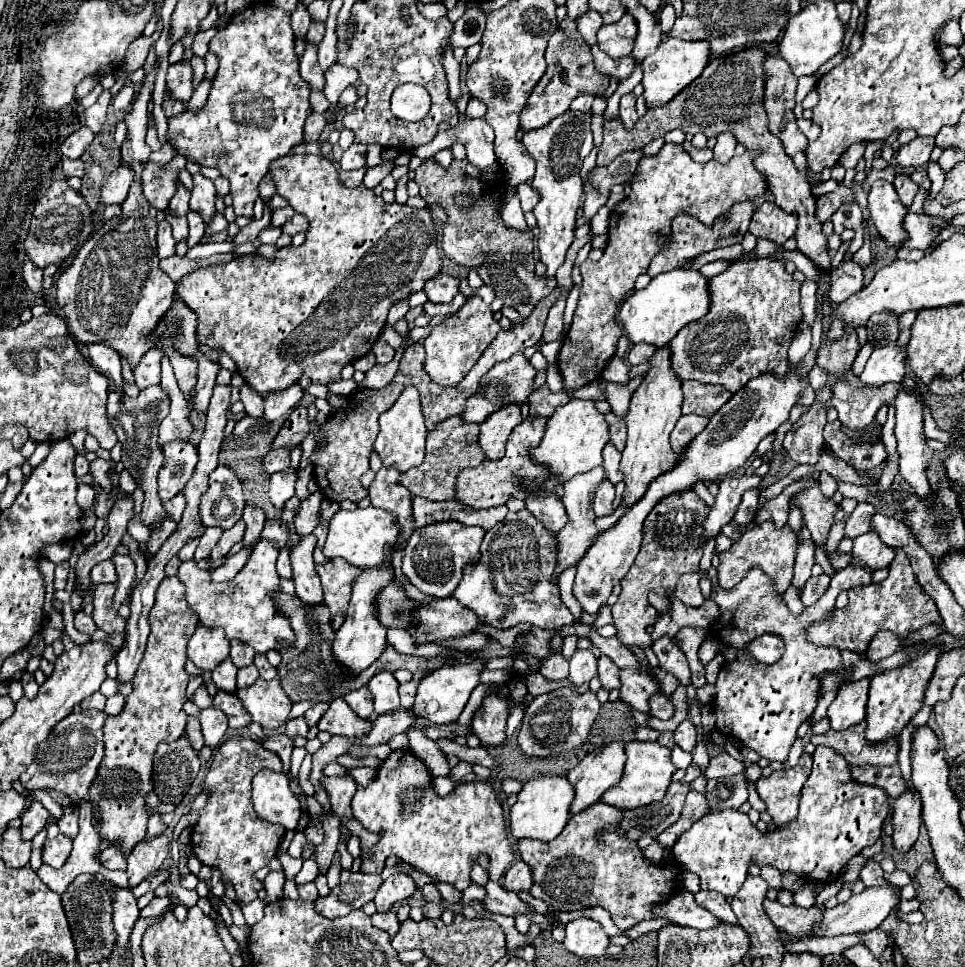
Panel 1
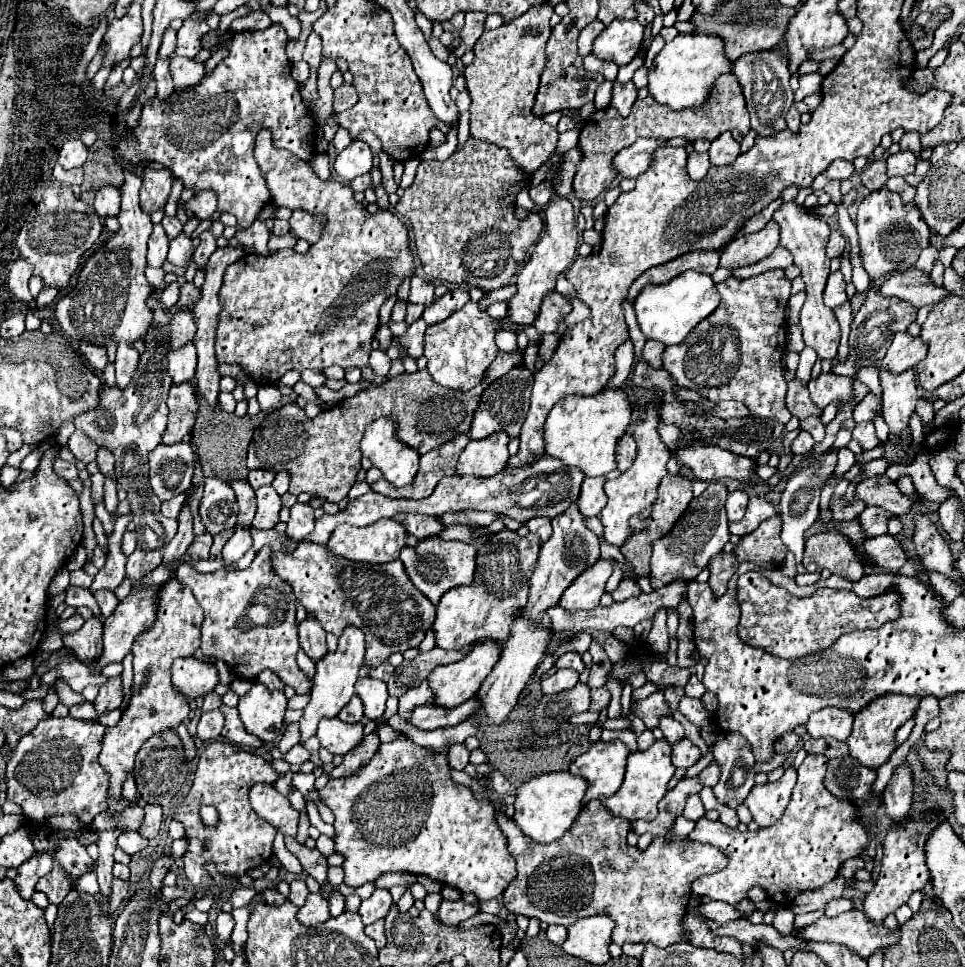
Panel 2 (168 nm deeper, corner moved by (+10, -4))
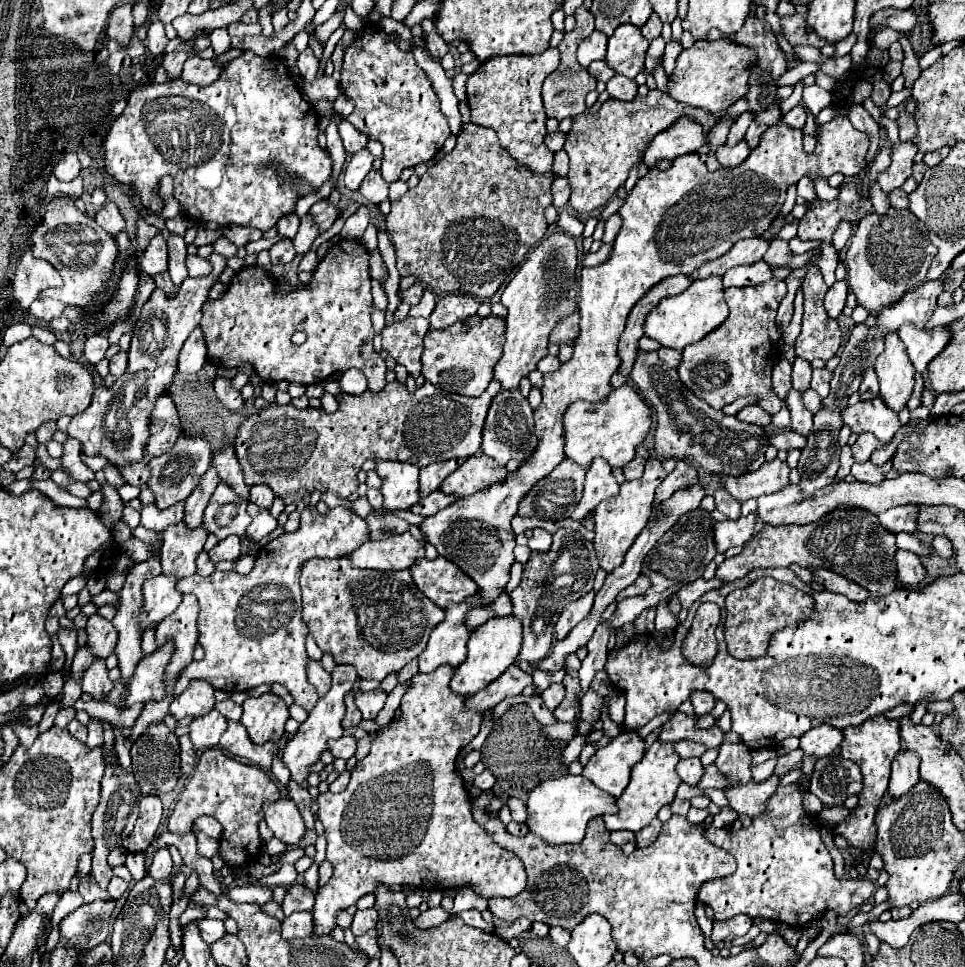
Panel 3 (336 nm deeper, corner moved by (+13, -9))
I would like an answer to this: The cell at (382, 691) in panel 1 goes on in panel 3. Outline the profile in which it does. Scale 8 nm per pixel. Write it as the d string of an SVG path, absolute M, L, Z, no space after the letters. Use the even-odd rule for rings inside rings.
M357 689L357 695L355 695L355 703L357 703L359 711L363 713L363 719L375 719L377 713L383 709L385 699L387 699L387 693L381 689L375 689L369 693Z

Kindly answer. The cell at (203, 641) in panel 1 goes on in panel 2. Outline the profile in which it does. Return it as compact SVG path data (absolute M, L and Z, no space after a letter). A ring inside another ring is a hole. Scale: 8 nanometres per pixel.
M194 656L176 658L172 664L172 684L186 698L204 696L218 684L218 670L214 664Z

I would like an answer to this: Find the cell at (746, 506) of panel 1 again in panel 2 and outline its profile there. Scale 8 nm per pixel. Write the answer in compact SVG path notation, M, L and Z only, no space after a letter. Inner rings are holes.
M734 490L728 494L728 500L726 500L726 510L728 510L728 520L730 522L736 522L736 520L742 520L744 518L744 512L746 512L746 506L748 506L748 494L744 490Z

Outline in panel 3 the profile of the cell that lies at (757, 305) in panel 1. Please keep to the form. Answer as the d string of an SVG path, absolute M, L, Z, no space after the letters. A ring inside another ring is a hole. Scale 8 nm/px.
M769 279L755 287L729 287L725 289L725 301L729 305L727 321L711 335L683 349L683 361L679 365L681 381L713 409L723 409L739 397L759 395L759 405L775 415L781 409L781 401L771 393L771 371L779 357L779 329L775 325L775 313L785 297L785 281Z

